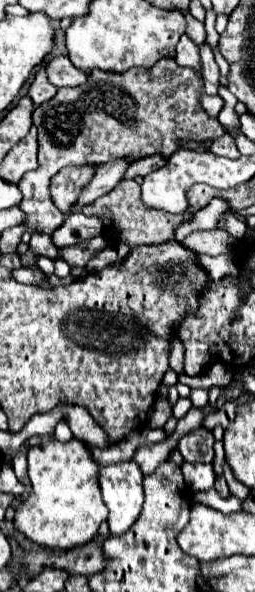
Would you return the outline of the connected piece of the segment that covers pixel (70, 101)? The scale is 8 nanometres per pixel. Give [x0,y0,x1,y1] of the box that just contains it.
[17,58,227,234]

